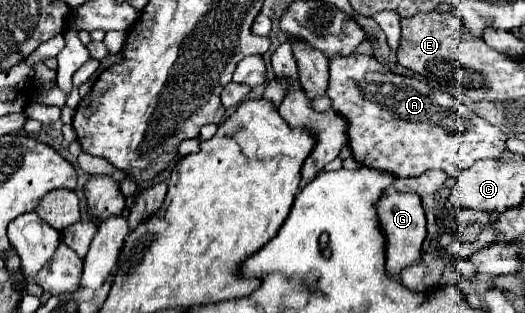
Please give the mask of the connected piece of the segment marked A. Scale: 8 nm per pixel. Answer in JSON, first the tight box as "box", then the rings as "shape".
{"box":[327,52,507,178],"shape":[[[355,52],[349,56],[329,58],[327,96],[331,98],[333,110],[343,114],[349,124],[347,136],[349,136],[353,158],[367,168],[375,168],[375,170],[389,172],[393,176],[403,176],[403,178],[419,176],[427,170],[437,168],[437,170],[443,170],[449,178],[457,178],[467,166],[473,166],[473,162],[483,158],[501,162],[503,154],[507,152],[507,146],[505,146],[507,138],[497,126],[489,124],[469,108],[465,108],[455,96],[433,90],[431,86],[415,78],[393,74],[391,70],[383,68],[373,56]]]}

